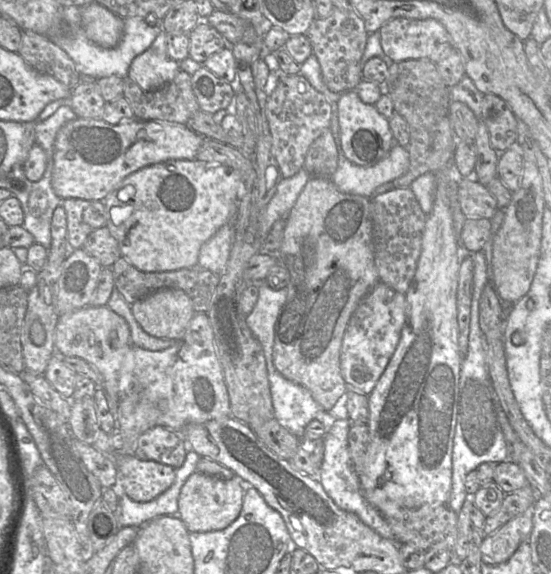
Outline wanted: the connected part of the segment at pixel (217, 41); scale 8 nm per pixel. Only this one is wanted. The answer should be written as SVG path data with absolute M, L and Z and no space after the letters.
M204 20L189 33L189 38L189 56L200 64L228 46L227 40Z

